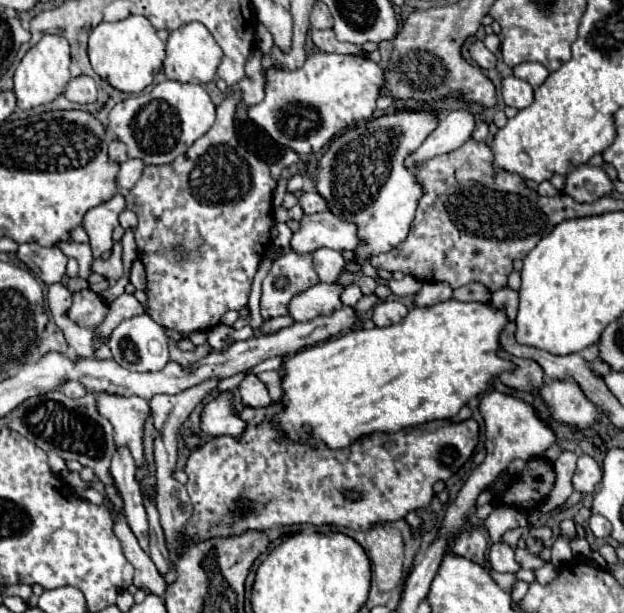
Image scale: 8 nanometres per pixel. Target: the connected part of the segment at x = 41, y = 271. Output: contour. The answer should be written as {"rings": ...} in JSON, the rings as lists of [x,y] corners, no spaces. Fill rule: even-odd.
{"rings":[[[37,243],[19,245],[17,257],[45,283],[59,283],[65,275],[67,255],[59,247],[41,247]]]}

